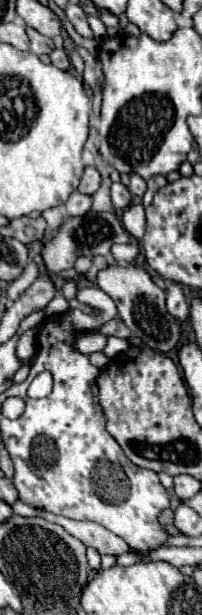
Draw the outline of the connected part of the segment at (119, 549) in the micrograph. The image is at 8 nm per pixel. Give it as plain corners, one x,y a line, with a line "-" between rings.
41,512
49,522
55,522
59,526
63,526
69,534
73,534
75,538
79,538
85,546
93,546
99,550
99,554
123,554
129,550
127,542
123,542
119,536
111,534
107,528
95,524
95,522
75,522
63,516
55,516
51,512

